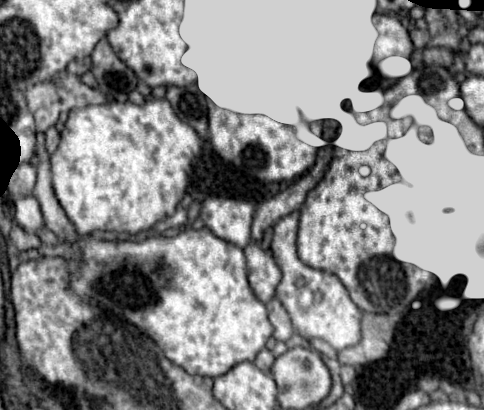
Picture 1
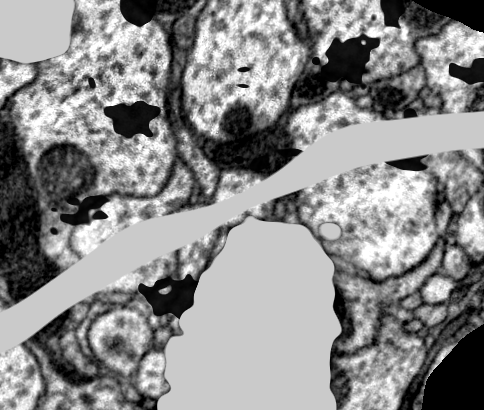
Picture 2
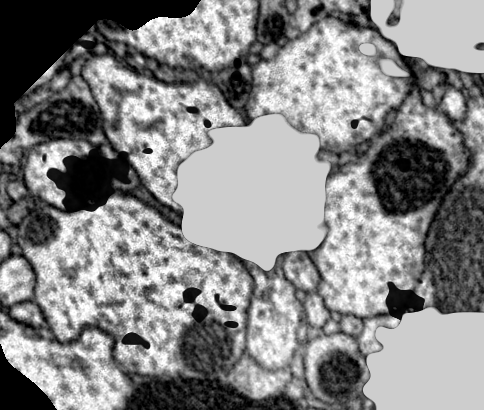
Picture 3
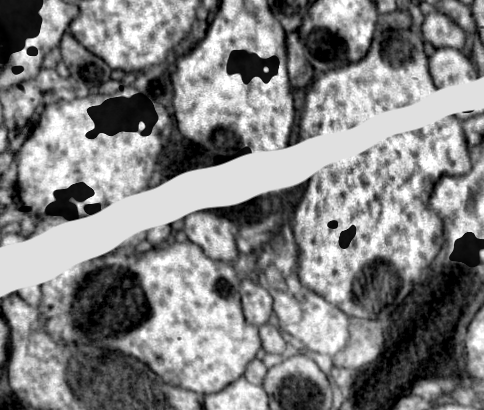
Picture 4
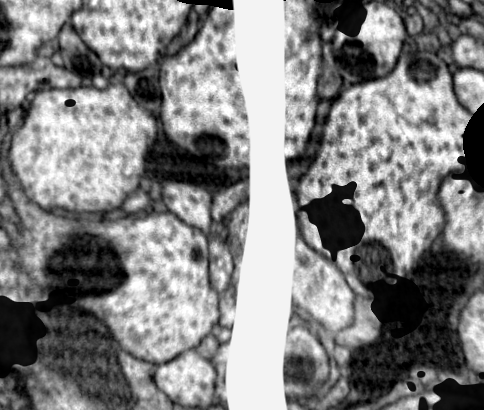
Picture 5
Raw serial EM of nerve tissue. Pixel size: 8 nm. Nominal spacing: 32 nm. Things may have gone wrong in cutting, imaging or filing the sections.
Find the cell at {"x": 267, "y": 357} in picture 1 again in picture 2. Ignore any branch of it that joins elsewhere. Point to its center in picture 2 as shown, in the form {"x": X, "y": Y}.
{"x": 162, "y": 337}

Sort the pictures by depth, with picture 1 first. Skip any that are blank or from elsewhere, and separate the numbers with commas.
1, 2, 5, 3, 4

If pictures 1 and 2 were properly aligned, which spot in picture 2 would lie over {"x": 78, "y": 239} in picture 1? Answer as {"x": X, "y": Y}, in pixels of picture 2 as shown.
{"x": 378, "y": 290}

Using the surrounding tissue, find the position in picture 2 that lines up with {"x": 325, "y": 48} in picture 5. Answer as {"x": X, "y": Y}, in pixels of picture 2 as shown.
{"x": 204, "y": 0}

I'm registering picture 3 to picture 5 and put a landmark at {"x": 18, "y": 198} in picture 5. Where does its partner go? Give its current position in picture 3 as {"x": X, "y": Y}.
{"x": 412, "y": 83}

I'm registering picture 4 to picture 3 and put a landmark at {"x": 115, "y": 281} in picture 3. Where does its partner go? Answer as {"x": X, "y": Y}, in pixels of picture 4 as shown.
{"x": 390, "y": 166}

